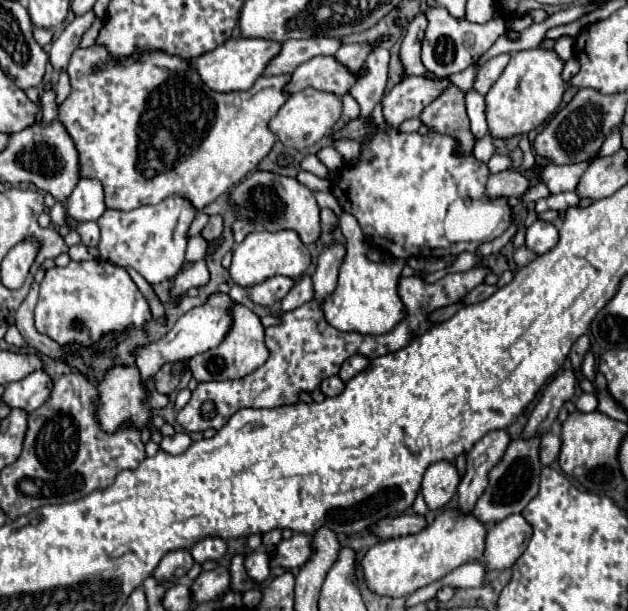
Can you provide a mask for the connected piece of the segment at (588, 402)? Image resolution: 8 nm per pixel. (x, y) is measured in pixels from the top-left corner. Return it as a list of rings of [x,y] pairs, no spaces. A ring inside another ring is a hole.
[[[583,393],[577,401],[575,401],[575,407],[579,409],[579,411],[583,411],[583,413],[591,413],[591,411],[595,411],[597,409],[597,397],[593,395],[593,393]]]

